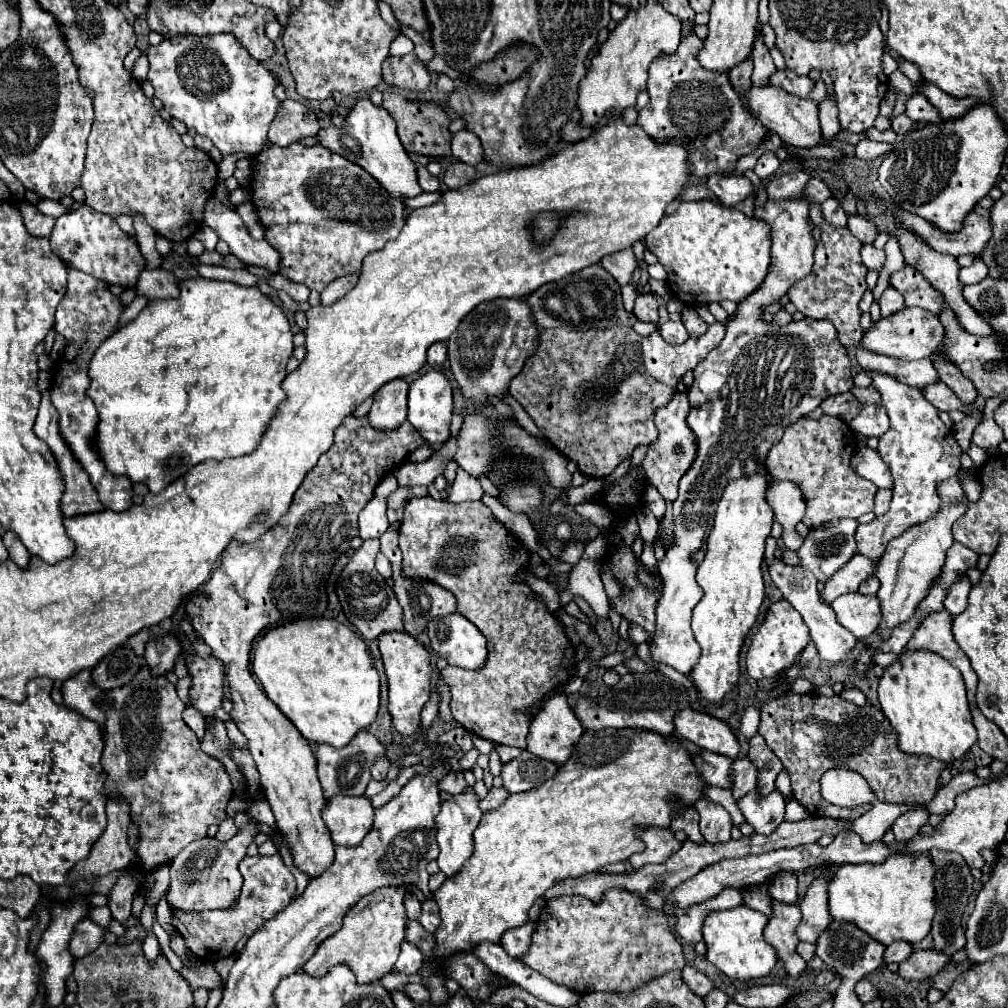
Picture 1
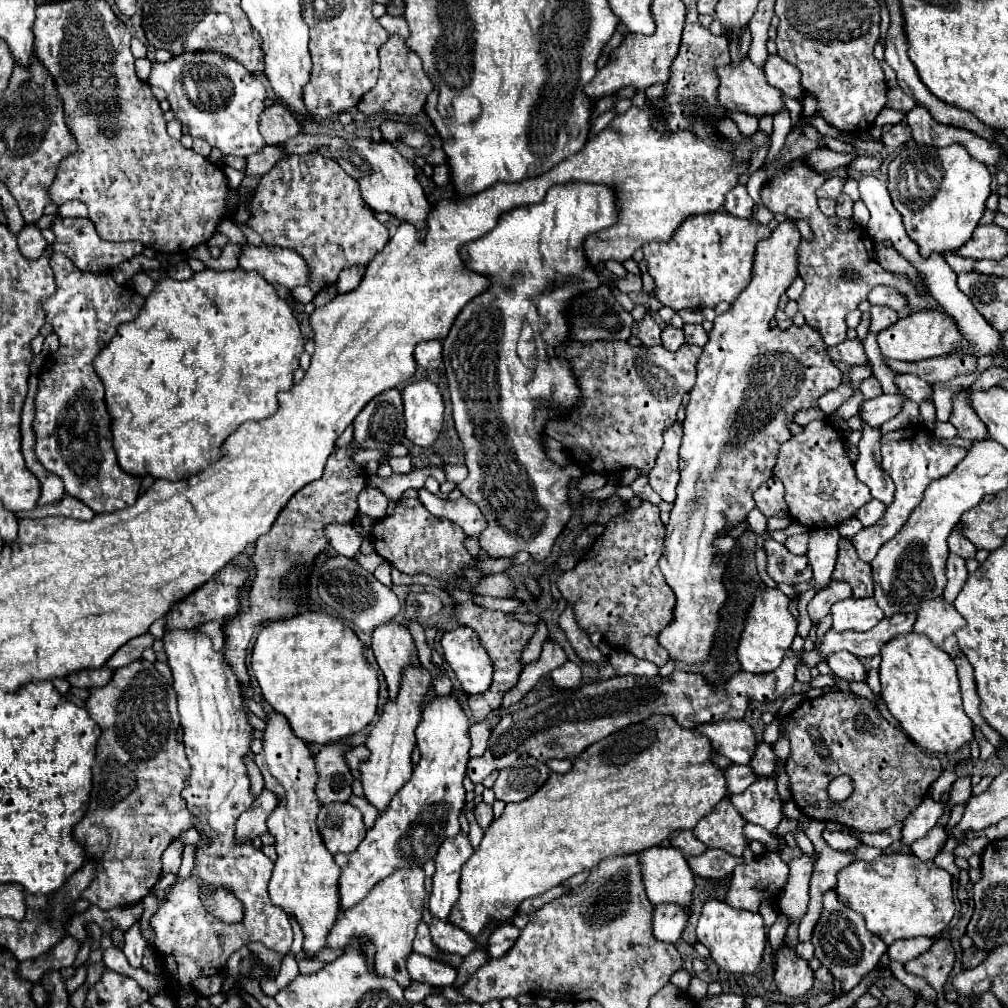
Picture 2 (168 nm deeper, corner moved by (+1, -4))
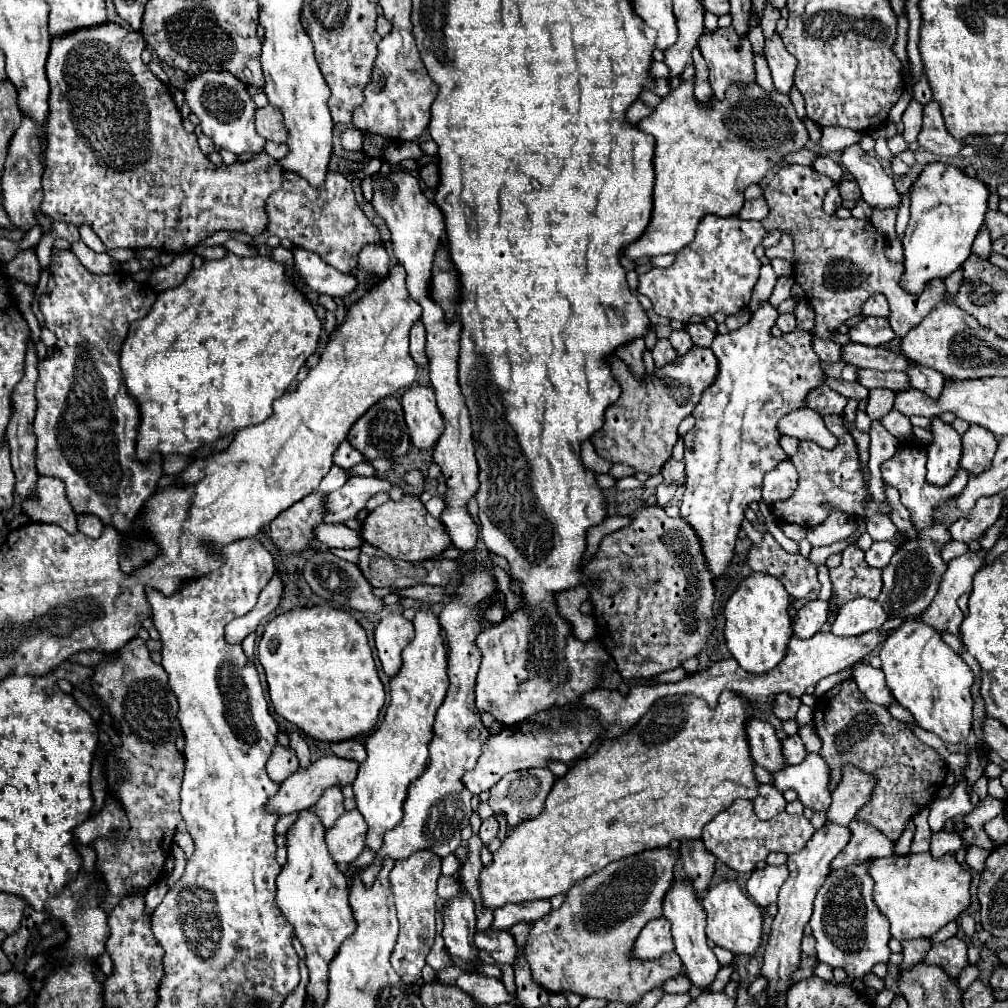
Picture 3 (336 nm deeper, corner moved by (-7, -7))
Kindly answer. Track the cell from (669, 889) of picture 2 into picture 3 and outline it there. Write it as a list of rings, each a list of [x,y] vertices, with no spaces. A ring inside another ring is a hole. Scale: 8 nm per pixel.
[[[678,879],[672,881],[672,885],[664,897],[664,917],[672,923],[672,937],[674,937],[676,953],[680,955],[680,959],[686,967],[688,979],[698,987],[708,987],[712,983],[712,979],[716,977],[720,963],[706,943],[706,933],[704,933],[706,911],[702,909],[702,901],[700,901],[698,893],[694,893],[694,889],[690,889],[690,881],[678,881]]]

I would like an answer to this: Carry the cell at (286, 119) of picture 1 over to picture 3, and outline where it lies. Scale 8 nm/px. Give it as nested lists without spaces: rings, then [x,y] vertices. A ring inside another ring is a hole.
[[[266,105],[256,111],[256,131],[274,143],[286,143],[286,125],[282,121],[282,113],[274,109],[274,105]]]

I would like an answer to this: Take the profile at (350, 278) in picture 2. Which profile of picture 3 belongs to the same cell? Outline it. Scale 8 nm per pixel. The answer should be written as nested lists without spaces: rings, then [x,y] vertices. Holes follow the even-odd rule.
[[[366,245],[358,255],[356,279],[360,285],[366,285],[366,273],[388,273],[390,257],[384,247]]]

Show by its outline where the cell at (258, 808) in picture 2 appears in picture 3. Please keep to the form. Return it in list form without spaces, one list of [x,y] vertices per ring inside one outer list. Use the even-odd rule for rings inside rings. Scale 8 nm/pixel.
[[[336,755],[330,757],[320,757],[318,761],[310,763],[308,767],[300,767],[296,773],[292,773],[278,789],[278,793],[274,797],[270,797],[270,801],[266,803],[266,811],[270,813],[278,813],[278,817],[288,815],[288,813],[298,813],[302,809],[314,807],[320,799],[320,795],[324,793],[324,789],[332,787],[332,785],[348,785],[354,781],[358,773],[358,763],[356,761],[348,761],[348,759],[340,759]]]

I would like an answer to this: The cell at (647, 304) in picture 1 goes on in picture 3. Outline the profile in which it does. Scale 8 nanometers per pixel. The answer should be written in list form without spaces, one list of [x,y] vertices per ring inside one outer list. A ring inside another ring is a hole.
[[[658,339],[656,345],[654,345],[654,349],[652,349],[652,355],[654,355],[656,367],[660,367],[660,365],[670,363],[670,361],[676,359],[676,351],[674,351],[674,347],[670,345],[668,339]]]

